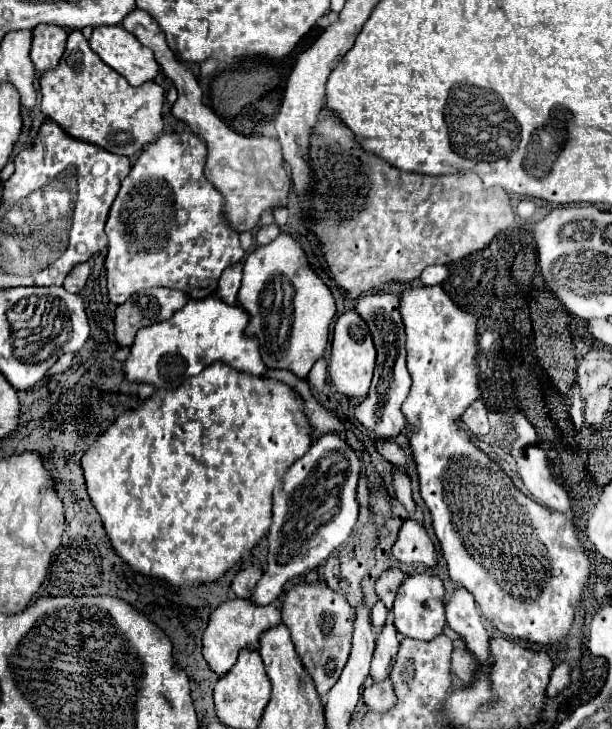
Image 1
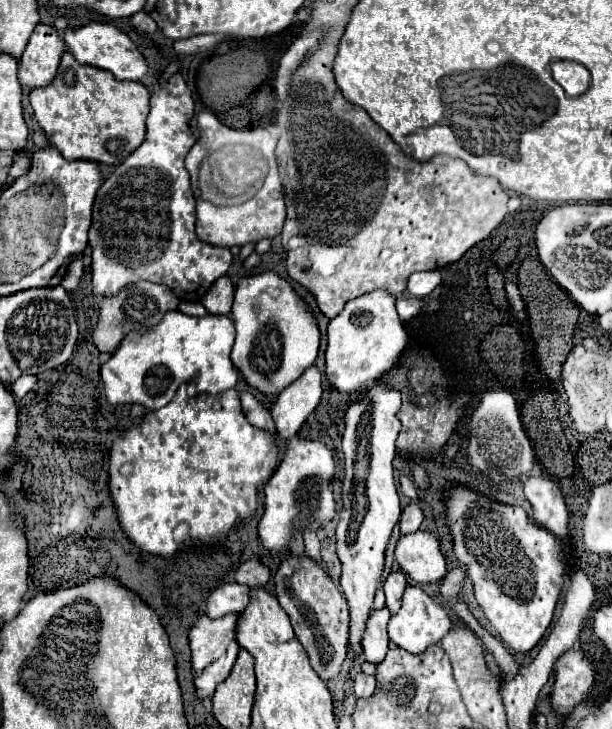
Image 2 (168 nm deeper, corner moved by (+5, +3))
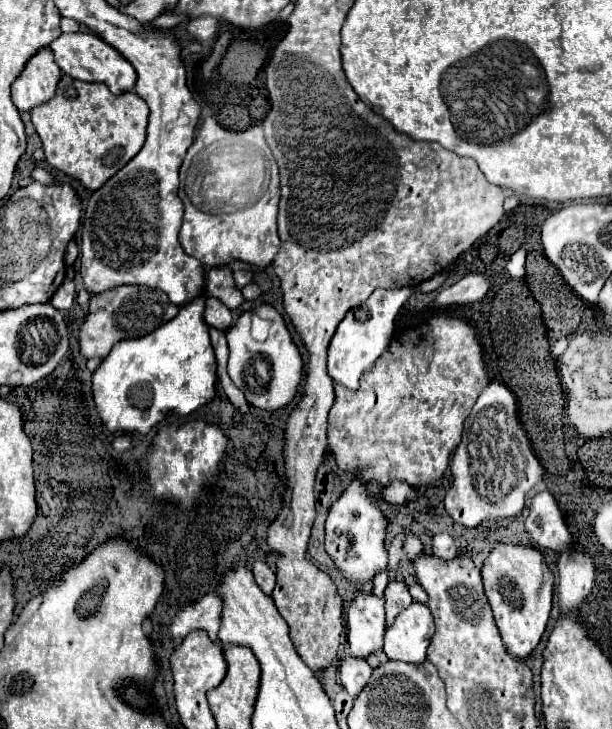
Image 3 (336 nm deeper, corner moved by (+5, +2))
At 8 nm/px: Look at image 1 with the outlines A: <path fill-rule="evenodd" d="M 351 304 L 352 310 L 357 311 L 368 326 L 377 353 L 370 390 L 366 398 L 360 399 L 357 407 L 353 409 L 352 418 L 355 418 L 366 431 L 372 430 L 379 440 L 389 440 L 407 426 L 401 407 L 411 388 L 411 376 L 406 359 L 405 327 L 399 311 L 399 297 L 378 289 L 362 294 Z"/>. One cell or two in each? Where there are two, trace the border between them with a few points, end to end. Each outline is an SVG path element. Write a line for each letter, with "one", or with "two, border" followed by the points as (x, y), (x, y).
A: one

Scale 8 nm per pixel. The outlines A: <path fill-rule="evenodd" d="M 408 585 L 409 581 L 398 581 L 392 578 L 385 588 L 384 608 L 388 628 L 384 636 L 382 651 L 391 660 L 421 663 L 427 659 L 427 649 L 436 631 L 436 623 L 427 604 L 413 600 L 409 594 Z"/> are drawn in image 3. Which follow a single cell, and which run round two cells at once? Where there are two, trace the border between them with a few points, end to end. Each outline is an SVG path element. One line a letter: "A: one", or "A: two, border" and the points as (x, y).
A: two, border (413, 602), (399, 614), (388, 626)

